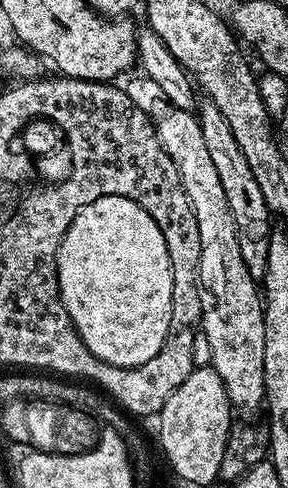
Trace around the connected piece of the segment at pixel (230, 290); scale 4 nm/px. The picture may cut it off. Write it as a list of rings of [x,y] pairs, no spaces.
[[[168,109],[155,124],[156,135],[162,149],[174,161],[194,209],[194,221],[198,221],[198,237],[202,241],[200,254],[200,327],[202,339],[208,342],[210,365],[222,377],[228,400],[233,408],[244,415],[261,410],[264,401],[264,374],[262,352],[266,349],[264,328],[264,304],[257,280],[246,269],[242,253],[238,253],[238,237],[234,229],[234,217],[222,190],[222,181],[214,161],[206,150],[199,118],[192,111]]]

